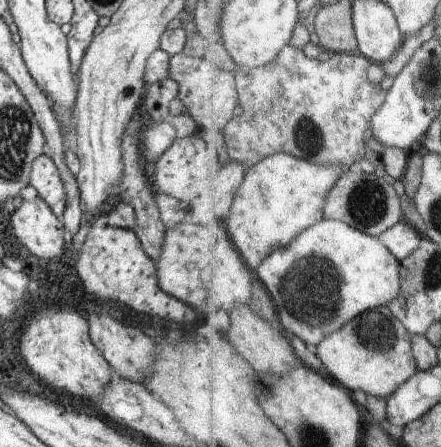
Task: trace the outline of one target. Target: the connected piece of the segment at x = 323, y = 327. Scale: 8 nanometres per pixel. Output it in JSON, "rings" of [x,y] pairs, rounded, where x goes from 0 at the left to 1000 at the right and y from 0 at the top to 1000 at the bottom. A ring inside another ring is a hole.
{"rings":[[[737,492],[683,528],[651,555],[624,562],[587,600],[587,624],[603,631],[651,740],[680,754],[692,767],[723,774],[746,749],[778,738],[819,702],[884,682],[914,653],[916,591],[859,528],[837,523],[776,492]]]}

